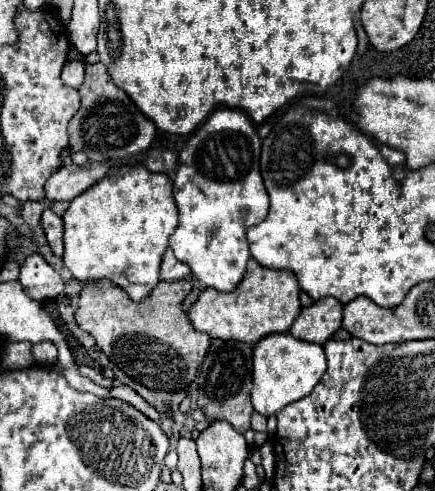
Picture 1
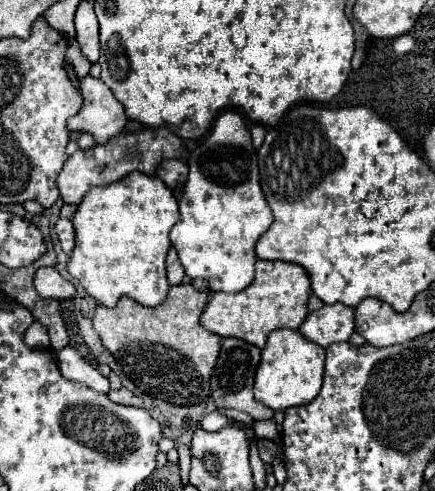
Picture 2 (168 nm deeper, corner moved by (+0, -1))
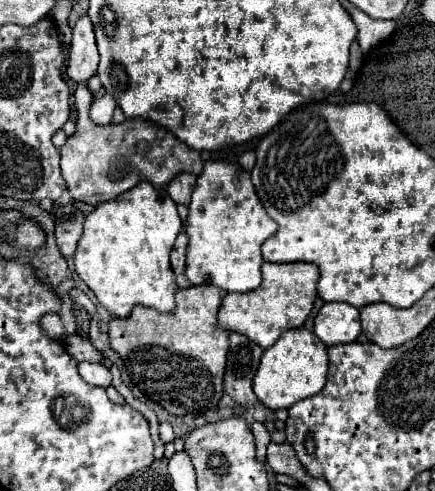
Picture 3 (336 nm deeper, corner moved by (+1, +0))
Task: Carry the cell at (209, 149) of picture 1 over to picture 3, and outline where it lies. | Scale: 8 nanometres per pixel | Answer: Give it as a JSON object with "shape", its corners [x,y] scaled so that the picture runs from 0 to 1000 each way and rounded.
{"shape":[[[508,318],[499,326],[476,326],[462,358],[453,358],[453,375],[434,411],[434,436],[425,452],[425,477],[434,481],[430,497],[430,542],[425,562],[439,578],[490,578],[517,595],[568,595],[586,591],[600,578],[600,497],[637,473],[637,452],[618,444],[600,407],[586,395],[577,375],[577,358],[568,346],[549,338],[545,326],[526,326]]]}

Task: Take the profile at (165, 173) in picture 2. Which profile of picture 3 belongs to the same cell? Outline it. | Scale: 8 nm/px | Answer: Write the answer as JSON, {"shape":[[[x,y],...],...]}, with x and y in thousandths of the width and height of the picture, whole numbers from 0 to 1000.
{"shape":[[[421,350],[416,358],[398,363],[398,367],[384,375],[379,387],[389,391],[389,399],[393,399],[402,411],[434,415],[434,407],[439,407],[439,391],[444,391],[444,379],[448,379],[448,358]]]}

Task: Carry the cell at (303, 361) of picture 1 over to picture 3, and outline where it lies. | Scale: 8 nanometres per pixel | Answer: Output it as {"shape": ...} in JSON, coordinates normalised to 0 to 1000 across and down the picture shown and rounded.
{"shape":[[[674,668],[641,684],[641,692],[609,713],[591,762],[582,770],[582,798],[618,835],[669,831],[678,819],[724,807],[747,786],[752,770],[752,705],[706,668]]]}

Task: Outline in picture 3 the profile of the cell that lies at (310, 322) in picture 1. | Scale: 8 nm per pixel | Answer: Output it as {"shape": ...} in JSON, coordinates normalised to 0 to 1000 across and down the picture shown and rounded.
{"shape":[[[747,615],[724,644],[724,684],[752,701],[798,701],[830,680],[825,631],[793,615]]]}

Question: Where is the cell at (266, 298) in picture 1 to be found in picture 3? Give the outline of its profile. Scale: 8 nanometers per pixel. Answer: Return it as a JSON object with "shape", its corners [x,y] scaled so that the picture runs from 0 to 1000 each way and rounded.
{"shape":[[[605,534],[600,562],[605,574],[591,591],[513,603],[499,656],[503,668],[559,680],[572,692],[591,697],[600,709],[618,709],[632,701],[646,676],[664,668],[687,668],[706,652],[720,615],[729,607],[733,550],[724,538],[706,538],[706,534],[669,534],[669,538]]]}

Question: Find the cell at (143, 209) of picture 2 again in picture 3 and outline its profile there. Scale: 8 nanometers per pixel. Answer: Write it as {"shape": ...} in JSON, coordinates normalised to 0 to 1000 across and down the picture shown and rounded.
{"shape":[[[315,375],[297,391],[269,399],[264,407],[246,407],[241,415],[223,415],[209,436],[195,440],[195,473],[177,497],[177,513],[168,521],[177,562],[214,591],[223,611],[251,631],[255,644],[292,648],[310,619],[329,619],[356,627],[366,635],[393,635],[402,627],[402,558],[389,542],[389,513],[421,456],[407,436],[407,415],[384,399],[375,383],[352,383],[352,375]]]}

